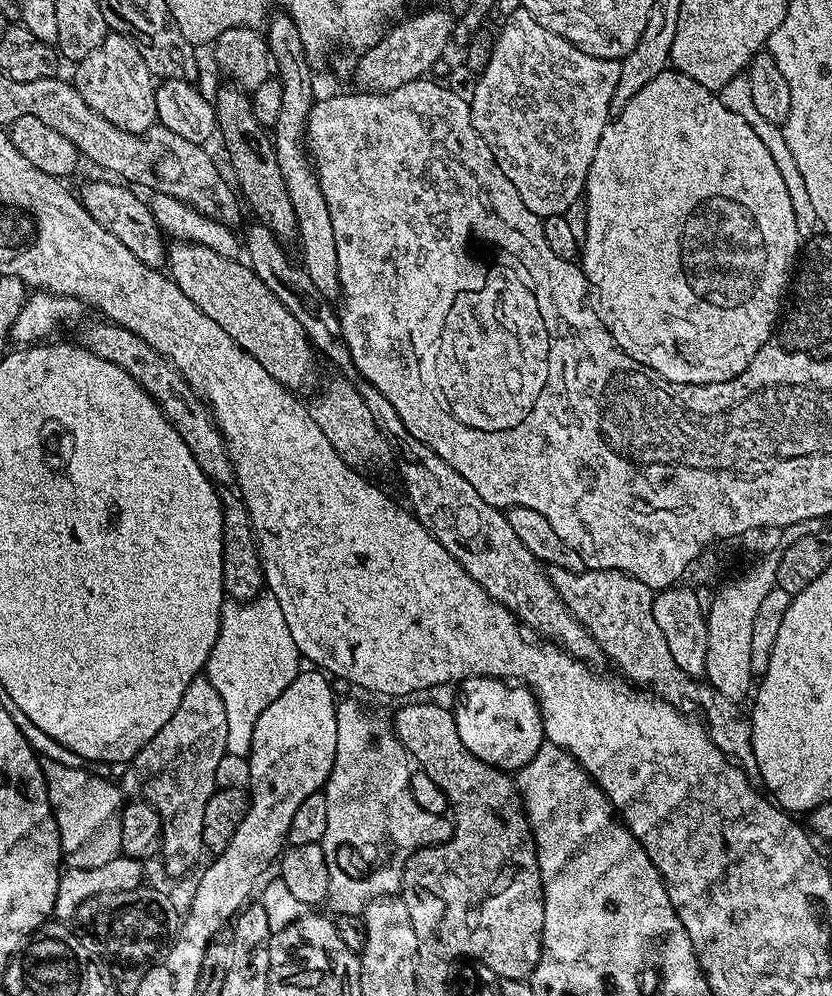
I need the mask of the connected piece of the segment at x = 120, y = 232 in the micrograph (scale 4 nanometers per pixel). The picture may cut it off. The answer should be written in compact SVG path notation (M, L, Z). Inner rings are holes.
M92 180L84 189L79 189L78 198L83 202L84 209L90 214L90 218L94 218L94 222L98 222L98 226L110 230L110 234L114 234L114 238L118 238L118 242L122 242L122 246L126 246L126 250L130 250L130 254L138 258L138 262L146 262L146 266L151 268L163 269L169 245L164 244L166 233L158 226L149 201L135 196L140 194L133 191L127 183L108 180Z

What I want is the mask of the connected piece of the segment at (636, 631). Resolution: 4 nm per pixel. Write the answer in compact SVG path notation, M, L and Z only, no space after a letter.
M549 567L547 574L570 614L578 618L581 626L598 642L601 653L605 657L609 656L629 681L643 686L679 712L699 714L707 727L708 737L714 744L729 758L738 762L749 778L757 775L749 713L745 709L743 712L737 701L726 698L726 694L720 694L703 679L688 676L686 670L682 670L682 666L674 662L666 646L666 638L662 638L658 622L654 622L653 589L638 582L638 578L618 570L593 568L571 572Z

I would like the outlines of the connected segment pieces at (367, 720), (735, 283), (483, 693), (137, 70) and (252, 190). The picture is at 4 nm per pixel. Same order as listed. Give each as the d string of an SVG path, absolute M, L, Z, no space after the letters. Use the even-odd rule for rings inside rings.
M341 699L336 706L335 717L337 719L337 749L335 750L335 762L331 767L330 778L327 779L322 791L326 798L326 831L321 840L321 848L323 857L326 858L326 868L330 879L329 889L327 891L327 905L338 914L356 914L359 915L373 901L379 900L384 896L397 895L401 891L401 878L404 876L404 866L406 861L413 854L422 848L429 848L430 845L441 844L442 841L449 840L452 836L454 827L451 819L443 815L430 814L420 808L419 804L414 800L410 790L411 778L413 775L412 760L408 752L404 748L404 744L396 738L395 729L388 725L380 716L376 716L372 712L362 710L361 706L352 701Z
M665 70L654 78L654 82L646 82L646 86L642 86L642 90L638 90L638 94L634 94L634 98L630 98L630 102L626 102L626 106L622 106L622 110L615 113L614 119L604 127L598 150L594 150L594 162L590 162L590 174L584 183L582 204L588 207L584 232L582 228L584 277L594 289L595 299L596 296L600 299L598 311L606 330L610 330L616 345L630 354L634 362L642 362L642 366L662 374L662 378L679 384L726 382L738 378L738 374L754 362L754 354L773 339L784 302L783 285L797 267L802 238L798 234L798 222L794 222L794 205L790 202L786 181L770 150L766 150L762 138L754 134L746 118L738 118L734 110L722 106L717 93L675 70ZM732 180L744 180L744 188L732 192ZM720 212L728 212L728 260L724 260L724 272L720 272Z
M471 676L468 680L459 681L458 688L460 701L454 707L454 715L462 746L466 746L474 758L499 768L501 772L512 774L526 767L545 741L544 720L540 716L540 706L532 689L520 682L499 680L497 676Z
M109 34L92 54L75 65L74 83L78 94L86 98L86 106L127 132L144 132L157 123L156 86L152 71L146 66L138 46L125 36Z
M231 82L224 85L214 95L216 106L216 127L219 135L224 135L224 152L228 155L228 164L232 167L231 179L243 197L252 207L257 221L265 224L281 242L295 241L296 219L294 205L290 202L290 194L286 191L286 182L282 179L282 169L278 167L278 154L272 144L269 129L254 118L252 97L245 89L236 87Z

